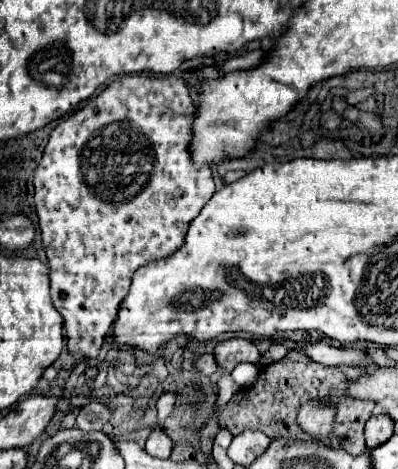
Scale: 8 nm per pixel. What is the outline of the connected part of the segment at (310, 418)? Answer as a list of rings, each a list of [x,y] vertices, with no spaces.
[[[311,401],[309,405],[305,403],[301,407],[299,423],[301,423],[303,431],[307,431],[309,435],[325,437],[333,429],[333,415],[335,415],[335,411],[331,411],[327,405],[323,405],[323,401]]]

